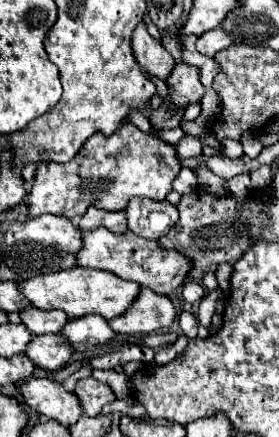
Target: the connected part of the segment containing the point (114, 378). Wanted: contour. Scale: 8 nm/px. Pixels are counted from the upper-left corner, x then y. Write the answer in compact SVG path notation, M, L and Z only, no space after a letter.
M94 369L92 377L110 385L110 389L114 391L114 395L118 399L128 399L130 397L130 381L128 381L126 373L120 373L120 371L114 371L114 369L108 369L108 371Z

